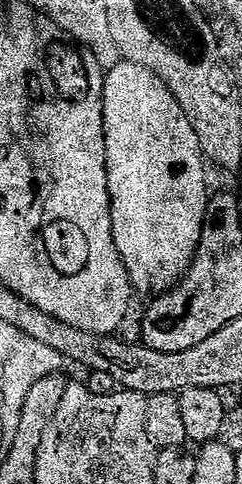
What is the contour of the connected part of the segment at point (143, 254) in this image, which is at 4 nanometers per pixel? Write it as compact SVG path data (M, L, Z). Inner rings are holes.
M125 62L108 67L106 74L109 75L101 90L101 130L105 133L105 186L109 189L107 228L113 233L111 245L136 289L137 286L141 290L153 290L156 286L169 288L184 278L193 263L201 239L207 193L200 186L200 176L193 174L193 158L188 148L181 146L185 142L180 130L183 118L174 109L174 98L169 90L155 82L150 74Z

